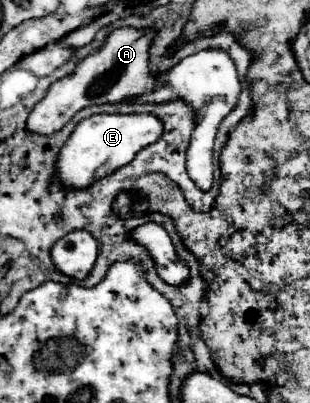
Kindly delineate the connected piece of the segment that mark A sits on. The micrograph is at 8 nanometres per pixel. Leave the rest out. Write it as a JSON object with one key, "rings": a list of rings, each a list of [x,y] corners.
{"rings":[[[119,27],[113,29],[97,53],[87,55],[75,67],[75,71],[63,79],[57,79],[43,101],[29,113],[27,127],[41,135],[51,135],[65,127],[71,117],[89,105],[119,103],[137,99],[141,103],[165,103],[165,99],[185,99],[193,103],[197,111],[197,123],[187,149],[187,173],[189,177],[207,191],[213,183],[213,145],[221,121],[235,109],[241,93],[239,75],[235,63],[225,49],[203,49],[179,61],[173,69],[155,75],[149,67],[149,49],[157,35],[157,29]]]}

